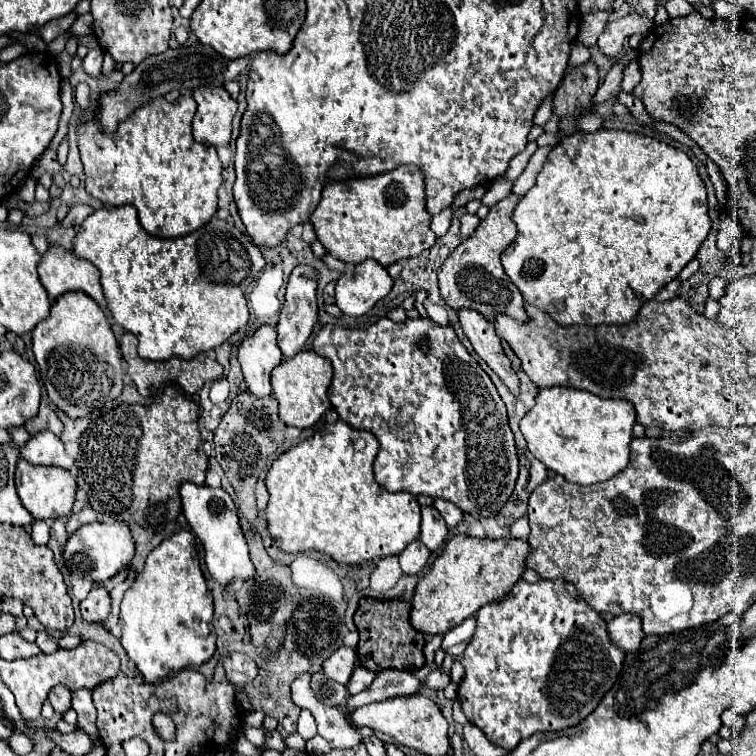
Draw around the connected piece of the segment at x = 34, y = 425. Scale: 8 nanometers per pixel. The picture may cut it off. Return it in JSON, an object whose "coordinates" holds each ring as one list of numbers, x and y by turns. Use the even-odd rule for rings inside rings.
{"coordinates":[[44,400,40,402,40,412,38,412,38,416,32,418,32,420,28,420,28,422,24,422,24,428,26,428,30,434,40,432,40,430,50,430,50,432,54,432,56,436,62,434,62,422,60,422,60,418,56,416,56,410,54,410,48,402,44,402]]}

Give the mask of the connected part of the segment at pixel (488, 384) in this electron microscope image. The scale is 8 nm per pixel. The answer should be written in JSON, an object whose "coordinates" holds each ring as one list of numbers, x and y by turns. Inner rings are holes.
{"coordinates":[[422,316,404,322,380,318,362,330,324,324,312,342,312,350,328,358,334,366,328,398,340,420,356,430,368,430,378,438,380,450,374,460,374,478,382,488,444,498,476,518,490,518,500,512,518,476,514,434,508,426,506,406,492,380,468,354,450,324,440,326],[422,340,426,340,426,352,420,348]]}

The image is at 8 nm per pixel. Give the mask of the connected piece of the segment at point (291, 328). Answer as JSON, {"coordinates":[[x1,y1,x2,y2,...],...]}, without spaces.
{"coordinates":[[296,266,290,274,288,288,286,288,286,300,280,310,278,318,278,348,282,350,284,358,292,358,298,350,302,350,304,342,312,334,314,324,318,322,318,304,316,304,316,274,310,266]]}

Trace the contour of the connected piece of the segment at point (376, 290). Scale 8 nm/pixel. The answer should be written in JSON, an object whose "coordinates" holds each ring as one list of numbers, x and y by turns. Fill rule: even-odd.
{"coordinates":[[368,258,346,270,336,282,336,306,348,316,366,314,392,290,394,280,382,264]]}

